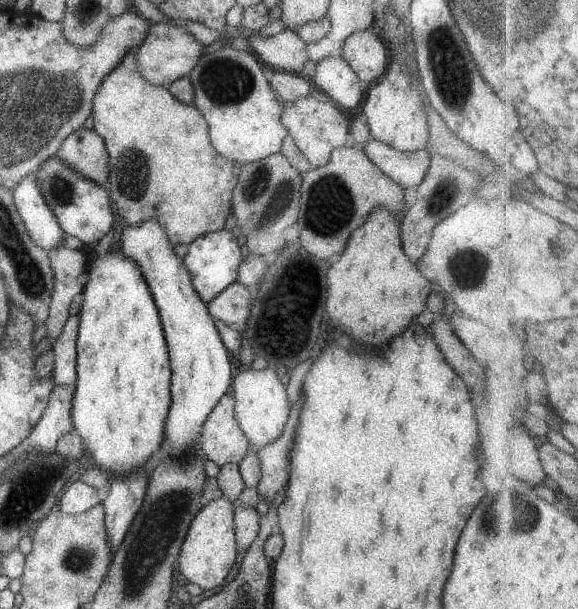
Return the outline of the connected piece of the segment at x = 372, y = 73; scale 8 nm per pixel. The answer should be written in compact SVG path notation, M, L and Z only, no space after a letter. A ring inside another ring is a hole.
M370 28L348 35L341 55L364 87L383 75L389 59L384 37L374 35Z

